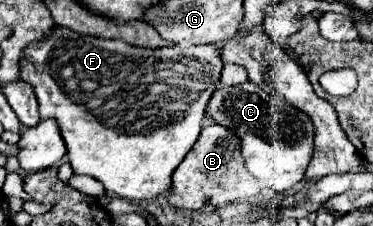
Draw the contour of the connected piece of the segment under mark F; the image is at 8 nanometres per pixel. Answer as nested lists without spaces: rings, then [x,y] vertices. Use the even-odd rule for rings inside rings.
[[[61,26],[55,28],[53,36],[47,42],[31,44],[25,50],[25,56],[21,56],[21,76],[25,82],[35,86],[41,118],[43,120],[45,118],[57,118],[73,172],[93,176],[95,180],[99,180],[105,186],[107,192],[113,192],[113,194],[127,198],[127,200],[153,200],[153,198],[171,190],[171,174],[183,162],[183,158],[193,148],[193,144],[197,142],[197,138],[201,134],[203,118],[205,118],[205,104],[209,102],[209,96],[213,94],[213,88],[219,82],[221,68],[223,68],[223,64],[219,58],[219,44],[211,44],[211,46],[191,46],[191,44],[181,46],[181,44],[177,44],[173,48],[151,50],[151,48],[135,48],[135,46],[129,46],[121,40],[103,40],[103,38],[95,38],[95,36],[83,36],[83,34],[77,34],[77,32],[73,32],[69,28],[61,28]]]

